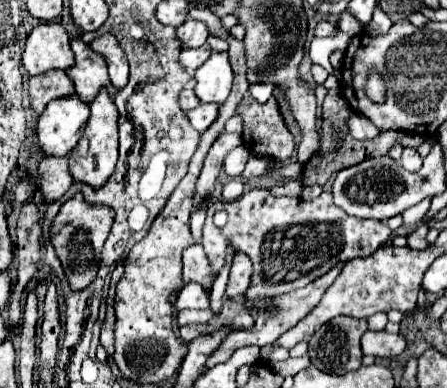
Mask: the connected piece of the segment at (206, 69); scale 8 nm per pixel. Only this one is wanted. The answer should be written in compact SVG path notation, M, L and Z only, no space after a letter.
M215 51L195 71L195 93L201 103L223 103L233 85L233 69L227 51Z

